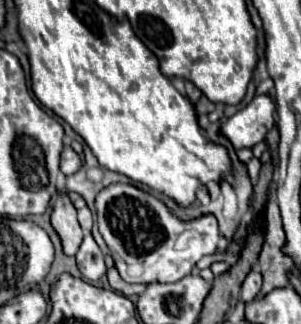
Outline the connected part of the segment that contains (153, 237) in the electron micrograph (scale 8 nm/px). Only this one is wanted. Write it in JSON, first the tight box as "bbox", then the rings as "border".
{"bbox":[95,184,219,282],"border":[[[133,184],[105,186],[95,198],[95,210],[99,232],[125,282],[177,282],[219,244],[219,226],[213,214],[181,220],[159,198]]]}

